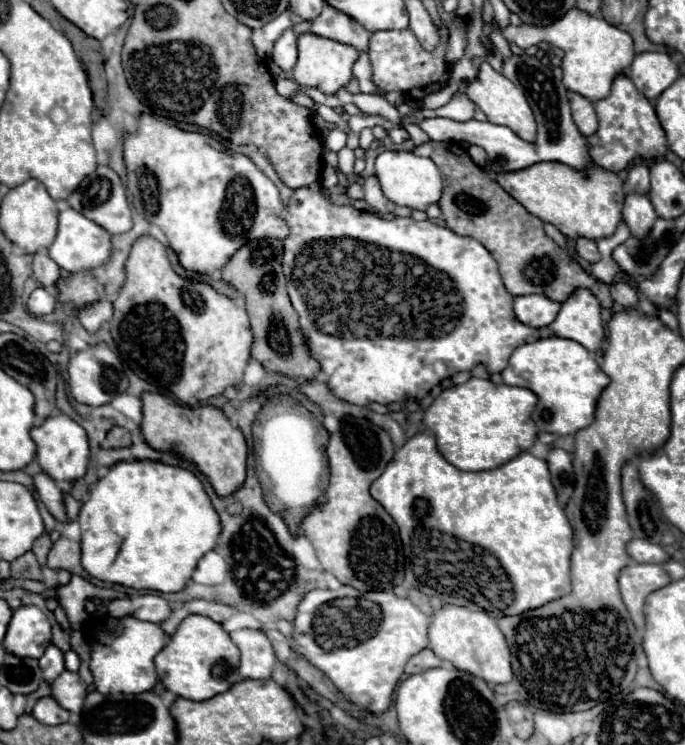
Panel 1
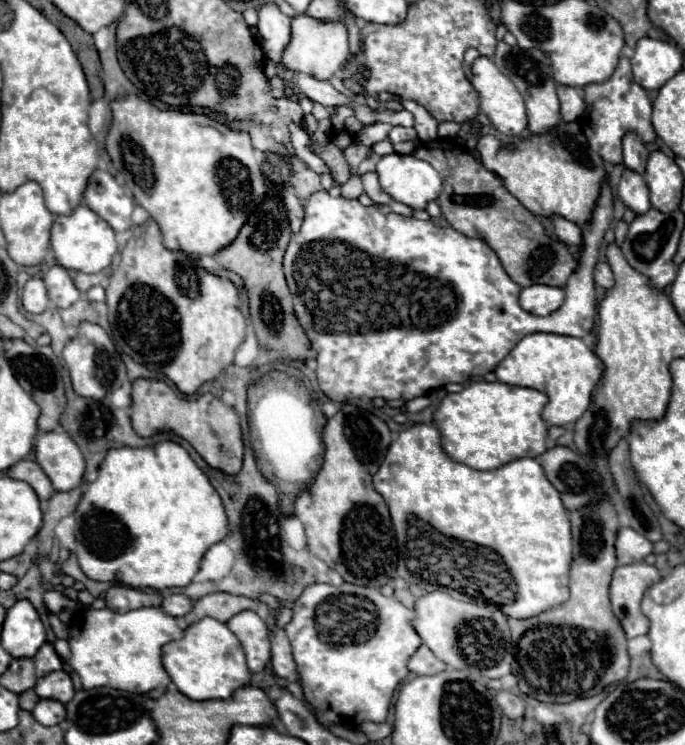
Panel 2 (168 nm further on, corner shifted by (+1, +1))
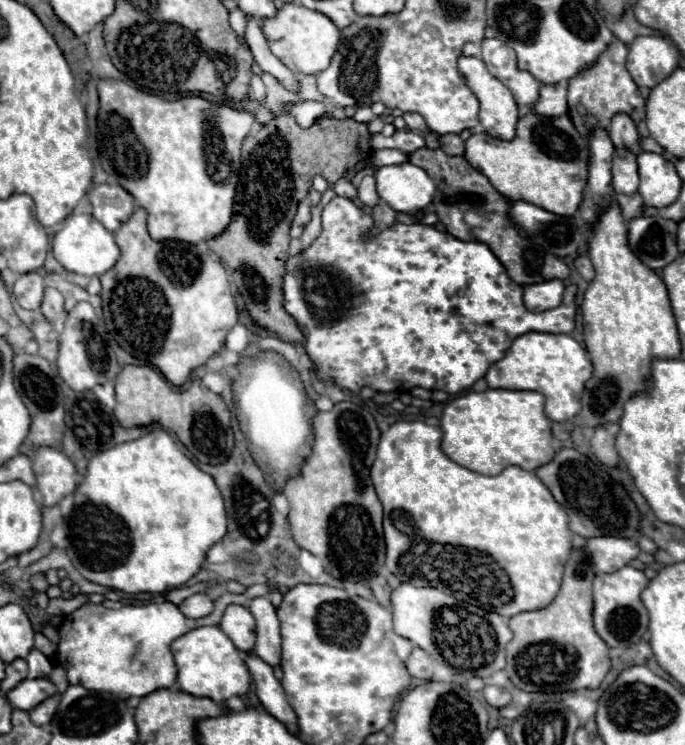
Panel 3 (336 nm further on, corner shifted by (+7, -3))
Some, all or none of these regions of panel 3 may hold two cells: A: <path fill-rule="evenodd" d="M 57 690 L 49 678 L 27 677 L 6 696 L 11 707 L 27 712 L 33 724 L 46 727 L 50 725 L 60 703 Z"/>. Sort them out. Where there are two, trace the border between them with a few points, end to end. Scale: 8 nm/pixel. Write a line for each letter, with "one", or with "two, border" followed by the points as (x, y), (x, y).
A: two, border (58, 694), (44, 699), (27, 712)

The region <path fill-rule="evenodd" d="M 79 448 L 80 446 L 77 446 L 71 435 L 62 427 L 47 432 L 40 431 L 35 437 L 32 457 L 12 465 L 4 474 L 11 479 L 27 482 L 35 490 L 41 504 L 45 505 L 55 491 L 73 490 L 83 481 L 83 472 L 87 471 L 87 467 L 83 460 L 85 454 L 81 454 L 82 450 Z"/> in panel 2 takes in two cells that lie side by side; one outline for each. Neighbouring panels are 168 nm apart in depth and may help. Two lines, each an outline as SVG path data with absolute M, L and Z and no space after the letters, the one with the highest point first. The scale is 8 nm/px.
M62 427L36 435L32 457L47 474L55 491L73 490L83 481L87 467L83 460L85 454L79 448Z
M33 457L17 462L17 464L12 465L12 468L8 468L4 474L11 479L27 482L35 490L36 496L43 505L50 500L55 492L53 483L37 464L37 461L34 461Z

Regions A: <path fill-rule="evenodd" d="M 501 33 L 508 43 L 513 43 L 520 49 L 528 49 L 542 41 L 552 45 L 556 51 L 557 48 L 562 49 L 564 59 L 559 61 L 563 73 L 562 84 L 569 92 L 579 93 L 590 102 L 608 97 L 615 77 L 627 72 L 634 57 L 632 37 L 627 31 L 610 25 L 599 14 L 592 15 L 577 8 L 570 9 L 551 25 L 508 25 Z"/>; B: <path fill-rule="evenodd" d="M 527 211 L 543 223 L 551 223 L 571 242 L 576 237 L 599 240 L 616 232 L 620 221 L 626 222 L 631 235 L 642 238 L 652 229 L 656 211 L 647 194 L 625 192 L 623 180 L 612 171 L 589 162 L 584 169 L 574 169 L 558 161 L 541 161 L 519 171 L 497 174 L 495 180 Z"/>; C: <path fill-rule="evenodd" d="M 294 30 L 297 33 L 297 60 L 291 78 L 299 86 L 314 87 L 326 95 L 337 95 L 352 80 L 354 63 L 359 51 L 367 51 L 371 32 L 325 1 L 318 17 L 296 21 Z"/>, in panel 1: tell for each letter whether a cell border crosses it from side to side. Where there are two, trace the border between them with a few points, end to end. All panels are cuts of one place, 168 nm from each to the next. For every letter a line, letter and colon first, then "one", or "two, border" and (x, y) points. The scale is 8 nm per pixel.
A: one
B: two, border (625, 192), (620, 210), (622, 220)
C: two, border (297, 35), (302, 32), (314, 32), (350, 44), (358, 52)

